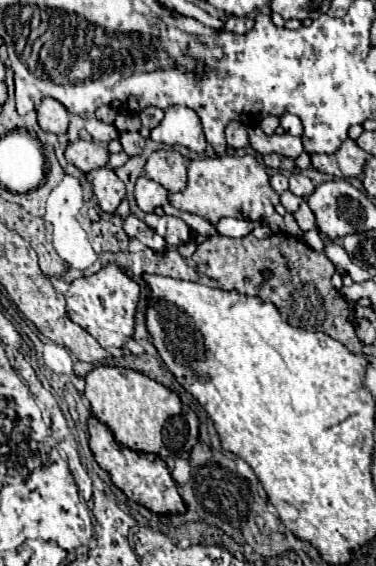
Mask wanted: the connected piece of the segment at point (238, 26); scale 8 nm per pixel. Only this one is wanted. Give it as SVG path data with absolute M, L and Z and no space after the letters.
M227 17L225 21L225 29L231 31L231 33L239 33L239 35L245 35L247 31L253 29L253 17Z

